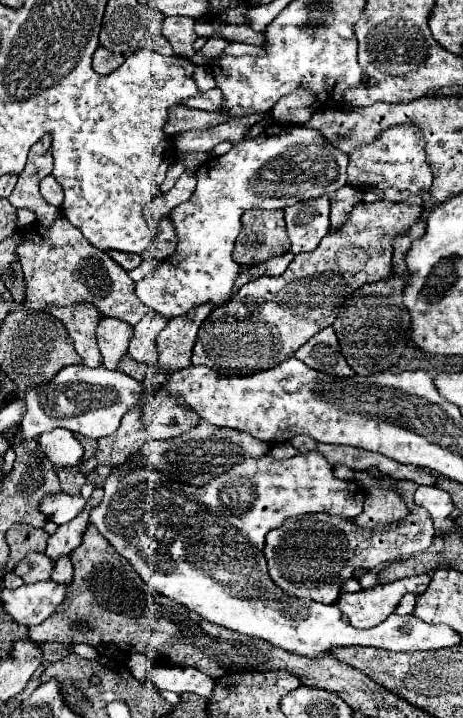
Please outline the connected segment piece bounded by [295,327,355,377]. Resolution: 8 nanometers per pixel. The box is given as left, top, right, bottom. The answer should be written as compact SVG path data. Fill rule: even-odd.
M331 327L319 331L303 347L299 347L295 357L301 359L311 369L333 375L333 377L353 377L355 375L355 371L347 365L345 357L341 355L339 341Z

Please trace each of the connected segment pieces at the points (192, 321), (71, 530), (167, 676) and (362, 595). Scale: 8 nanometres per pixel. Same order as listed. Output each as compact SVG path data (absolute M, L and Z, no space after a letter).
M203 303L185 315L173 317L167 327L157 335L159 363L165 369L177 371L191 365L191 349L201 321L215 309L211 303Z
M95 487L95 491L93 491L93 495L89 497L85 509L83 509L75 519L71 519L69 523L57 527L57 531L49 537L45 555L47 555L53 563L55 563L59 557L69 555L69 553L81 543L83 529L85 529L87 523L89 523L89 511L91 511L91 507L99 505L101 499L103 499L103 489L101 489L101 487Z
M171 665L171 667L157 667L149 675L149 681L157 689L167 689L173 693L197 693L211 699L213 693L213 679L205 673L199 673L199 669L183 667L183 665Z
M428 574L419 577L405 577L393 583L378 584L359 593L341 595L335 605L347 615L349 623L357 629L377 627L391 615L405 593L419 595L430 583Z

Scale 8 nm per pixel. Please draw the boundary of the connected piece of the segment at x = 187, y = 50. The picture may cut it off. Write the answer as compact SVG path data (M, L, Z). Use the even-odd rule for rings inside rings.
M185 16L165 17L163 21L163 35L171 43L175 55L191 59L195 55L193 43L197 39L194 29L195 19Z

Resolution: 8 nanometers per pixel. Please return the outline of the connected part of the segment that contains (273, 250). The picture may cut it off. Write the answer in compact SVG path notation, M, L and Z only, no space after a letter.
M251 209L243 213L243 229L235 241L233 259L239 265L263 263L269 257L283 255L291 249L285 233L283 209L263 211Z

